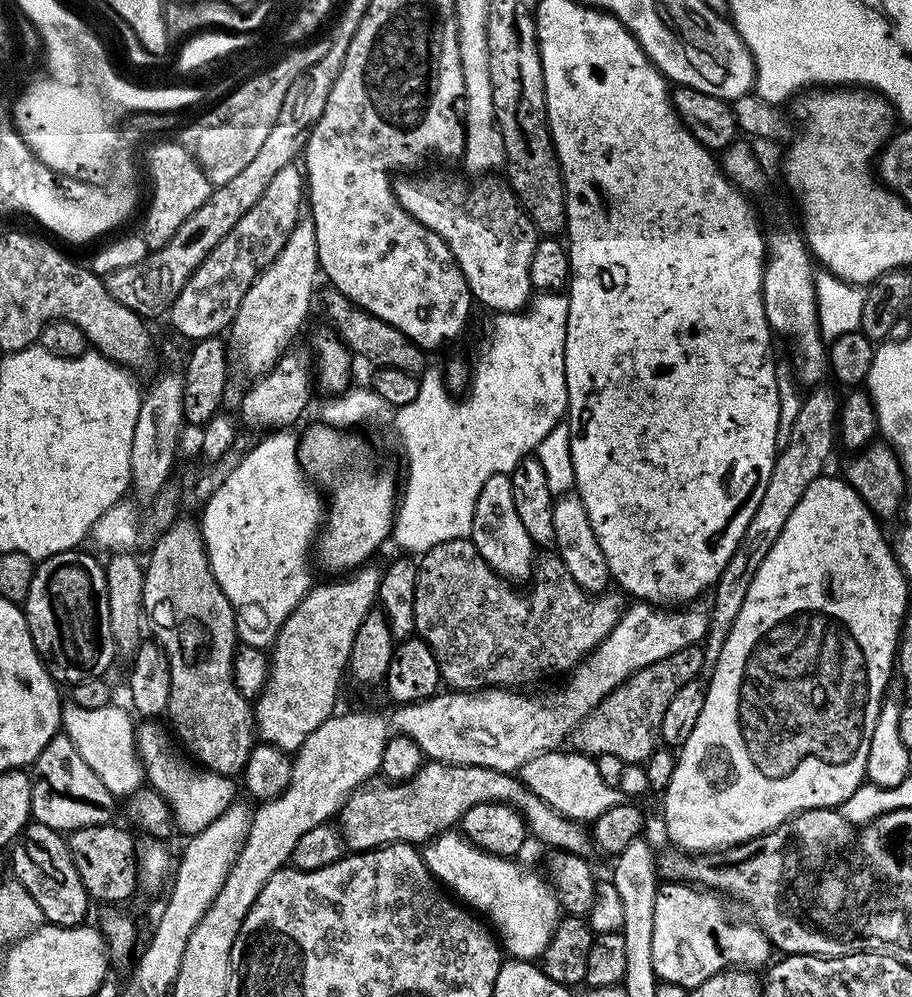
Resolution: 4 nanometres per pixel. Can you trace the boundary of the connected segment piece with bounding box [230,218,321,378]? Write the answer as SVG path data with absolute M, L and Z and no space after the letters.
M301 218L274 262L270 262L266 270L256 277L250 290L246 290L246 298L242 298L242 306L238 306L238 314L232 319L230 344L235 359L237 356L241 366L253 372L253 377L259 378L269 372L289 351L291 344L288 343L299 334L312 304L314 308L312 291L316 288L316 276L318 280L320 275L314 222L311 218Z

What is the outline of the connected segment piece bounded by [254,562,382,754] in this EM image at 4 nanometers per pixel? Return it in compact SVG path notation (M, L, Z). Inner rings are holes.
M368 562L363 566L355 569L351 573L349 580L340 580L344 578L336 578L333 584L320 584L309 588L308 592L302 598L302 602L298 602L298 606L290 614L290 618L286 618L286 622L278 630L275 644L270 648L270 663L268 666L268 679L265 682L264 689L260 696L254 700L254 715L256 718L256 731L259 739L265 744L273 744L279 748L284 749L285 752L292 754L296 749L302 746L302 742L306 742L306 738L310 734L314 734L314 730L318 730L318 726L322 726L322 722L326 722L337 711L336 695L340 692L340 679L346 676L346 669L348 667L348 655L352 652L352 643L358 634L358 626L362 626L362 622L368 616L369 612L373 611L374 605L378 600L378 593L380 591L380 577L382 575L381 569L375 568L375 563Z

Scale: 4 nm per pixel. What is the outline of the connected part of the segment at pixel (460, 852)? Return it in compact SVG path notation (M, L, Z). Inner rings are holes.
M456 830L443 832L435 840L429 840L423 845L422 855L429 872L441 885L455 893L465 905L487 917L503 951L509 957L533 962L543 957L562 919L556 889L543 875L540 877L536 872L523 872L515 859L492 856L481 848L475 848Z

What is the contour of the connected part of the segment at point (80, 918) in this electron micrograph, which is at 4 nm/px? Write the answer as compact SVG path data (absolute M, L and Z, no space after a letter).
M29 823L11 845L12 870L14 878L26 890L30 890L30 898L38 902L45 921L57 924L59 928L78 928L85 923L88 916L90 897L86 886L82 886L82 878L78 878L78 870L74 868L74 858L70 858L68 841L61 833L45 824Z

